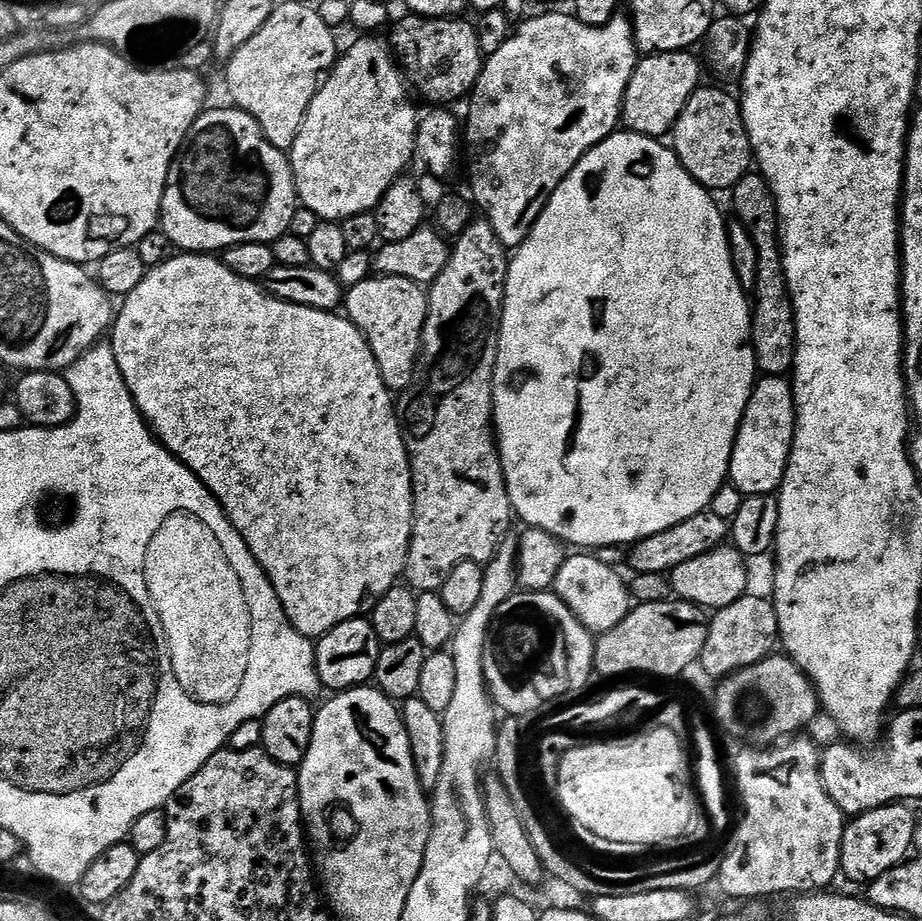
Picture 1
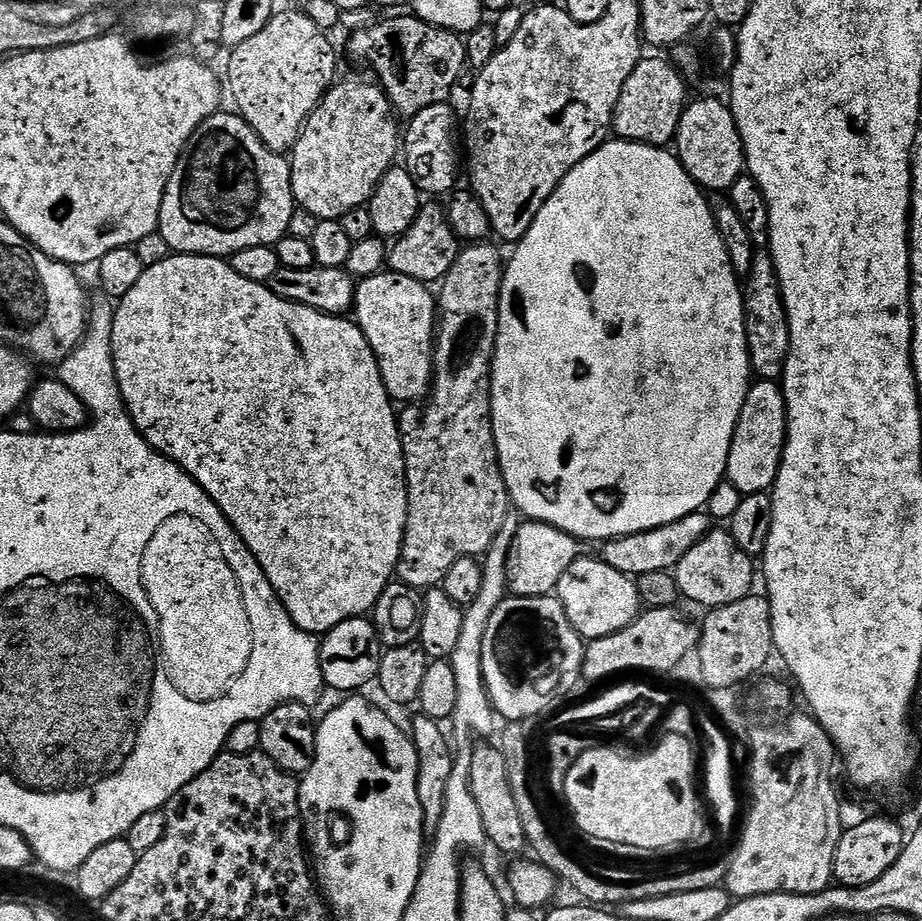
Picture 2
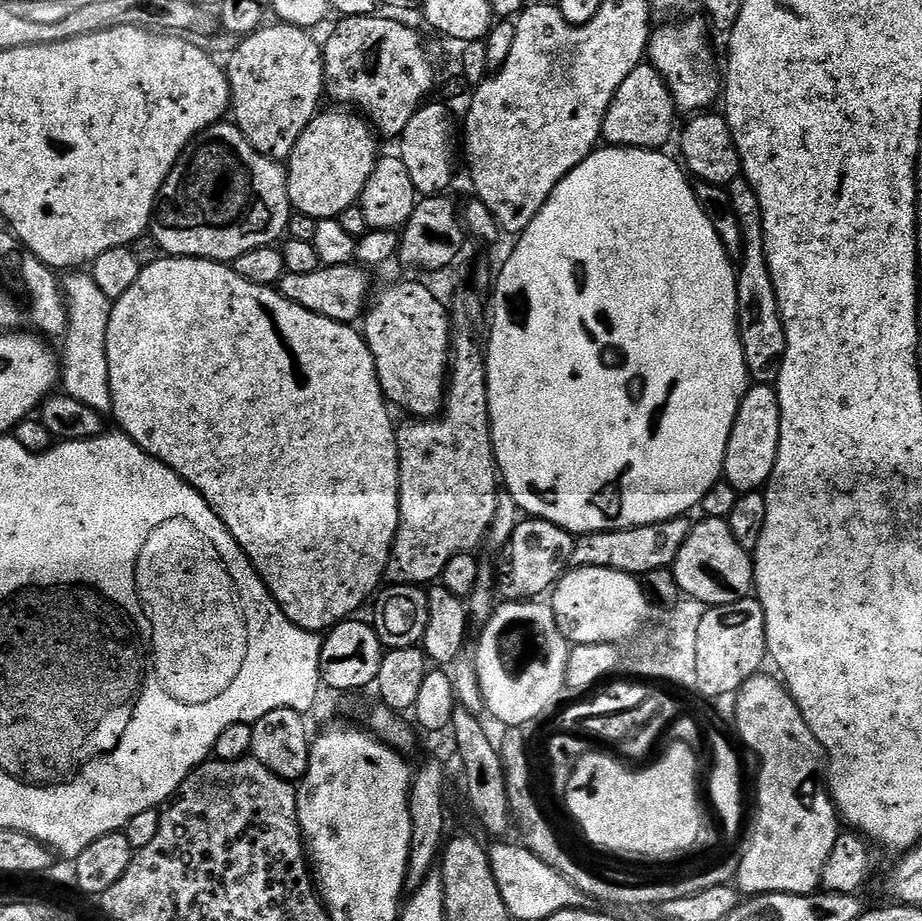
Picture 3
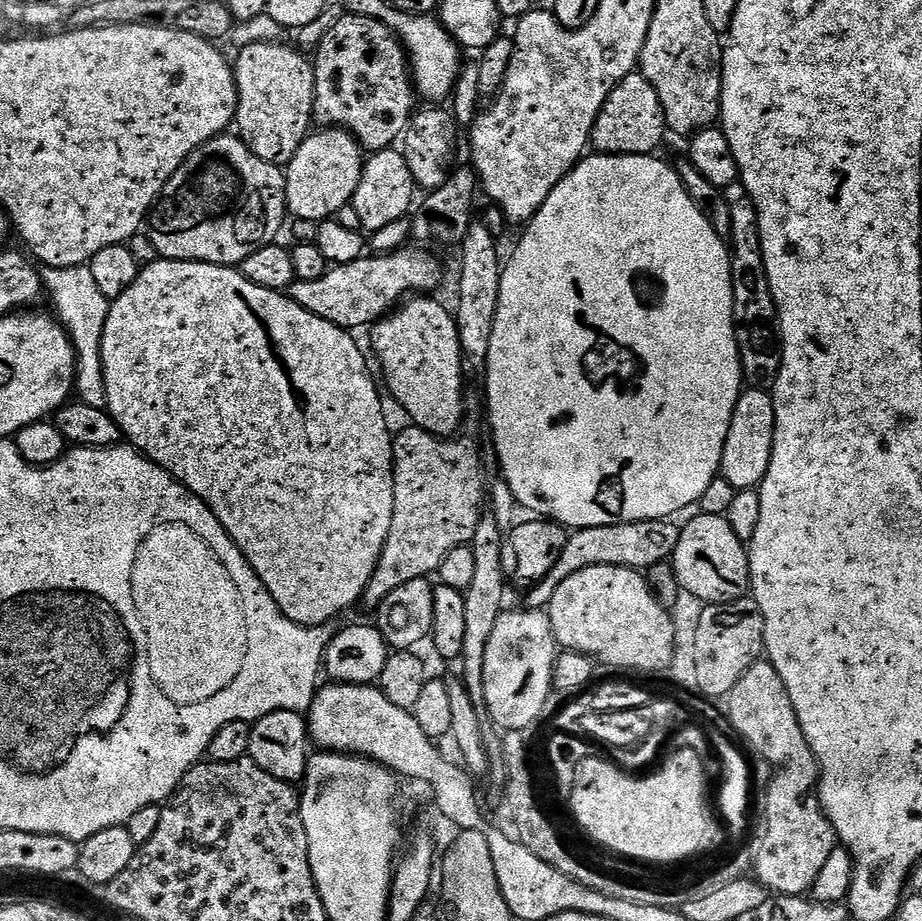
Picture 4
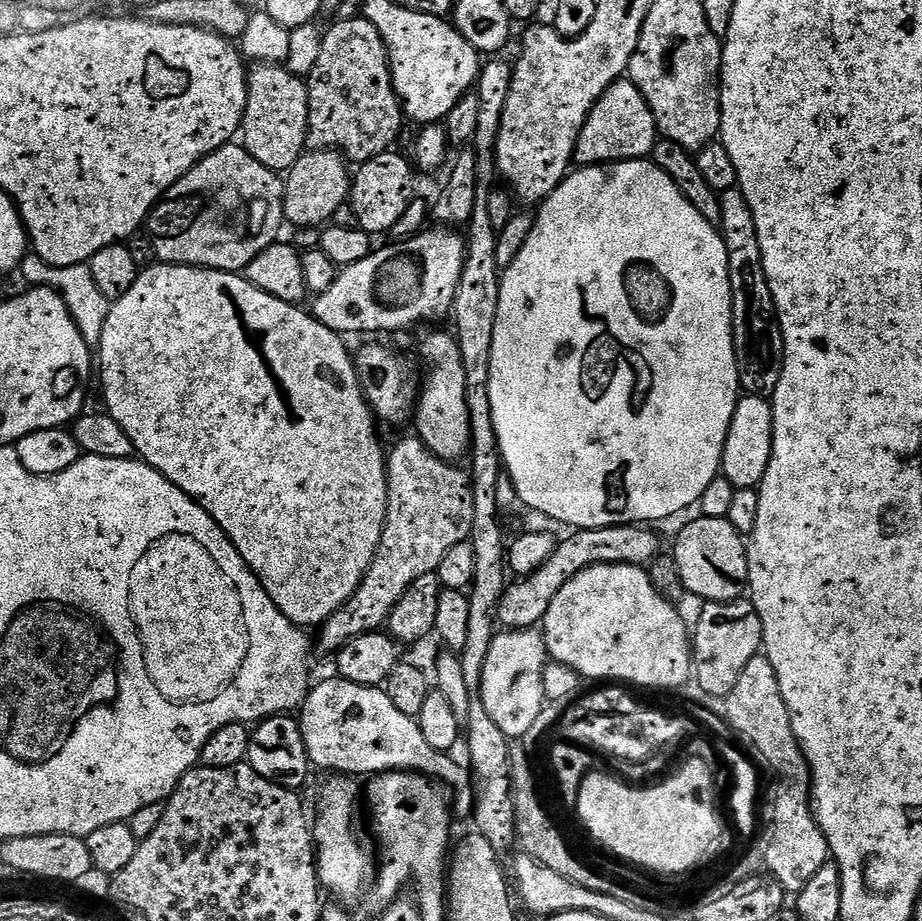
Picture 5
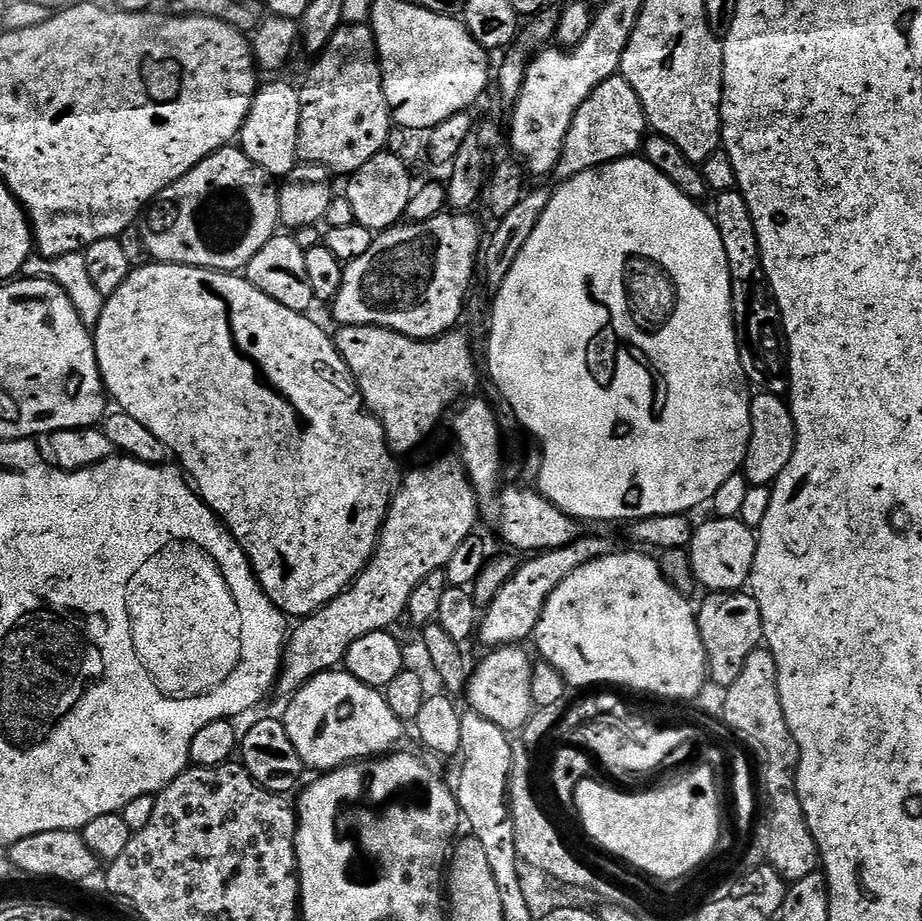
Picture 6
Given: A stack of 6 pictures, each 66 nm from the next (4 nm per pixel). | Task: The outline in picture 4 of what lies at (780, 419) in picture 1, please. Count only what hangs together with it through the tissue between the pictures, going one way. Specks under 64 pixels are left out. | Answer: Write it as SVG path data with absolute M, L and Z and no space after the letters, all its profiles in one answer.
M757 388L741 391L734 418L730 418L730 430L726 434L726 446L722 450L719 475L737 490L759 489L766 478L766 470L770 470L775 429L776 419L771 391L763 392Z

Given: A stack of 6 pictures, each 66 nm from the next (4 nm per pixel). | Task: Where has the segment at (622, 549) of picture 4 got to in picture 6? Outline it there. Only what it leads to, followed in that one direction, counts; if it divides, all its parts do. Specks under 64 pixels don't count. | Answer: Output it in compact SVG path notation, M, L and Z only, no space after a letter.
M584 534L570 546L529 555L525 559L528 561L517 567L513 576L498 590L497 596L486 607L478 625L478 640L480 638L488 650L520 646L525 643L523 640L531 641L536 635L536 627L550 594L554 594L554 590L558 590L560 583L570 574L574 574L574 570L586 566L586 562L609 556L613 550L614 544L606 537Z

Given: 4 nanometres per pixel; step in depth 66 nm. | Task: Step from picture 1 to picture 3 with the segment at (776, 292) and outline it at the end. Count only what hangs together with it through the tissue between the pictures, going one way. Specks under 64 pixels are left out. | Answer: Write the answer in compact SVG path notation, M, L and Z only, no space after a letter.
M743 178L735 180L726 187L730 194L730 202L734 206L734 214L738 214L738 226L742 226L744 239L744 255L739 257L736 274L738 306L740 307L738 326L742 350L751 383L775 385L777 378L782 374L782 362L786 354L786 330L784 320L780 317L774 282L770 278L770 266L766 262L762 206L758 206L758 194L747 180Z

